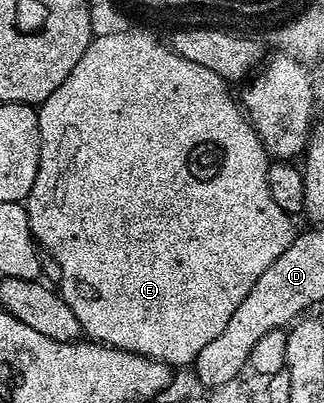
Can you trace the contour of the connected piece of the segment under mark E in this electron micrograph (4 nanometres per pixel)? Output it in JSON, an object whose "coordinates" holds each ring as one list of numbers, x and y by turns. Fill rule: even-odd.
{"coordinates":[[131,28,111,36,93,37,86,52,82,52,82,60,74,64,74,72,70,72,70,76,66,76,66,80,62,80,54,92,50,92,46,101,39,103,40,159,38,172,34,176,34,188,30,188,26,199,28,227,46,253,58,260,62,268,58,293,66,304,70,304,70,312,74,312,81,331,91,341,131,354,141,354,173,368,191,367,202,348,206,348,214,336,222,336,226,324,230,324,230,316,234,316,234,308,246,300,250,288,258,284,258,276,262,276,262,272,266,272,266,268,270,268,270,264,274,264,274,260,278,260,278,256,282,256,282,252,286,252,286,248,290,248,296,239,298,227,292,223,295,222,293,215,282,212,282,208,274,204,274,196,270,196,269,152,237,95,235,98,228,90,231,90,229,83,210,72,210,68,202,68,202,64,194,64,186,60,186,56,178,56,167,41,159,42,154,35],[203,142,220,142,220,150,224,153,220,171,205,182,188,171,188,157,192,149]]}

